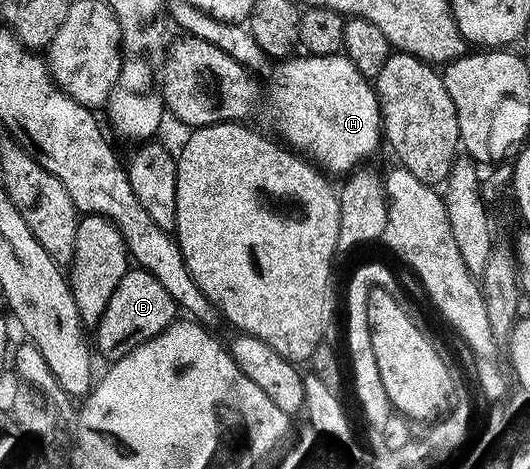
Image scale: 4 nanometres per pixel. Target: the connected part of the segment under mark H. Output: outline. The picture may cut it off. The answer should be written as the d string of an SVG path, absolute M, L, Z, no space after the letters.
M345 55L299 56L280 60L276 64L279 66L276 67L275 74L271 77L271 105L279 112L278 136L292 150L310 158L320 170L328 174L347 175L360 163L366 162L366 157L371 157L378 151L379 143L381 145L381 138L384 136L376 86L363 77L361 71L357 71L357 67L353 67L353 63Z

